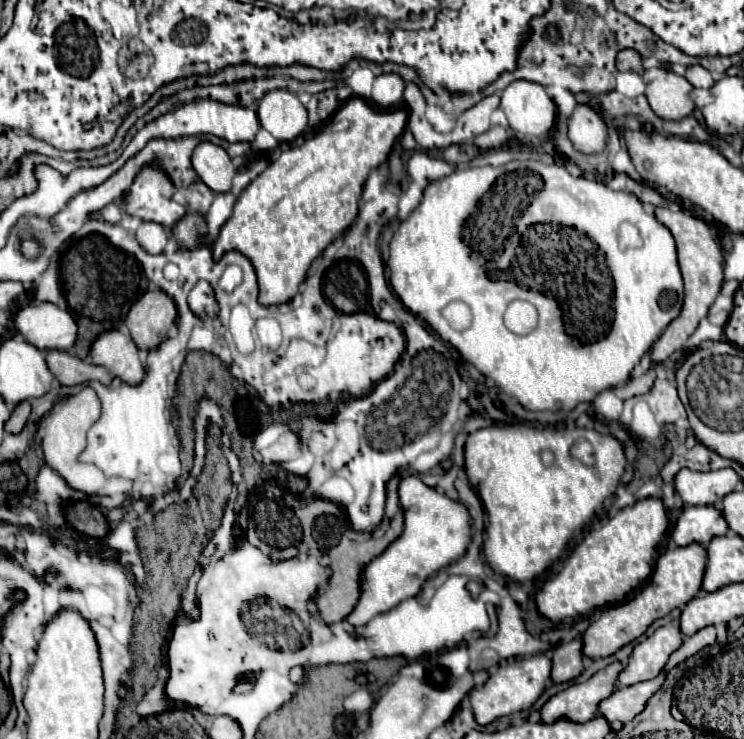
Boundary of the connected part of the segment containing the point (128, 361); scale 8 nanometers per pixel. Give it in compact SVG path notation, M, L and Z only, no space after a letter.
M120 330L100 334L92 344L90 356L94 364L104 366L114 378L122 382L136 386L144 380L144 366L138 356L138 346Z

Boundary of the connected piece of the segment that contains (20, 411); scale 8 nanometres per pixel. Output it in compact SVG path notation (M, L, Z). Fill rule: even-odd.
M20 402L20 404L14 408L10 420L6 422L6 432L10 432L10 434L22 432L28 416L30 416L30 402Z

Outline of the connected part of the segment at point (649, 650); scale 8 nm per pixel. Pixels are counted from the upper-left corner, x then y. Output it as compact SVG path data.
M676 624L660 626L652 636L644 638L628 658L626 668L618 676L618 686L632 686L642 680L652 680L660 674L670 654L684 642L684 634Z

